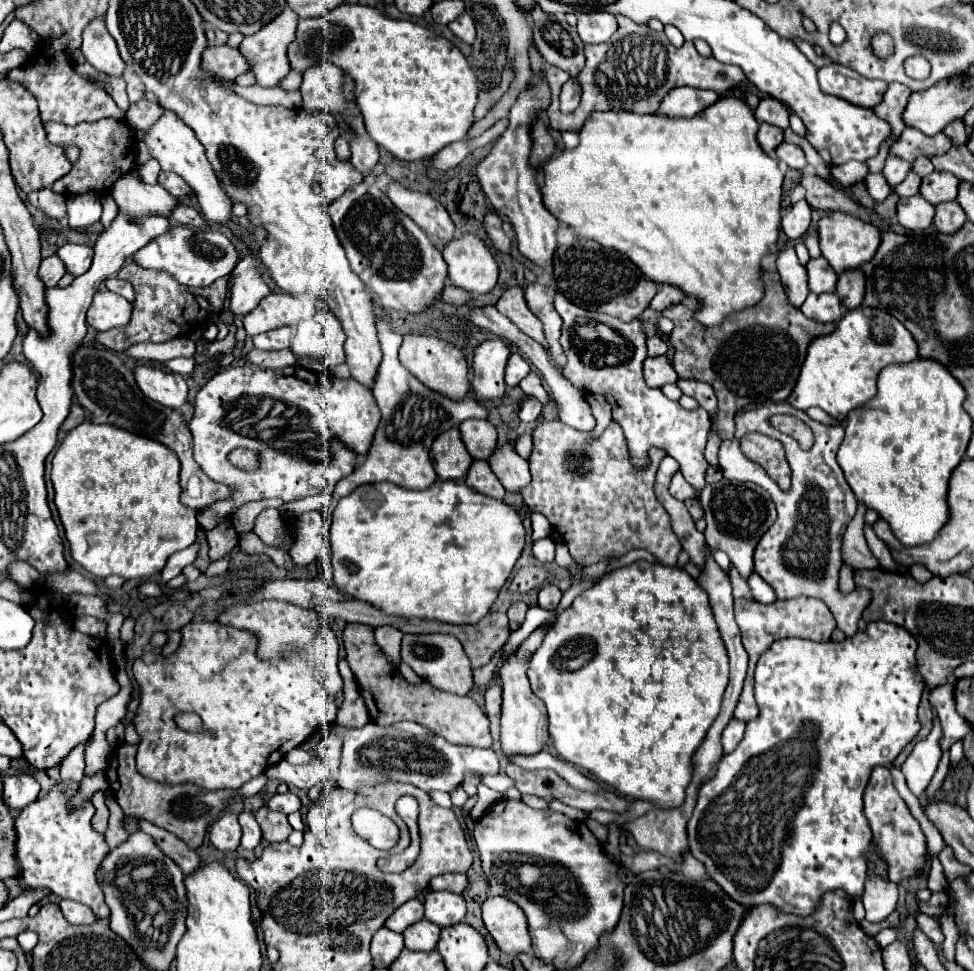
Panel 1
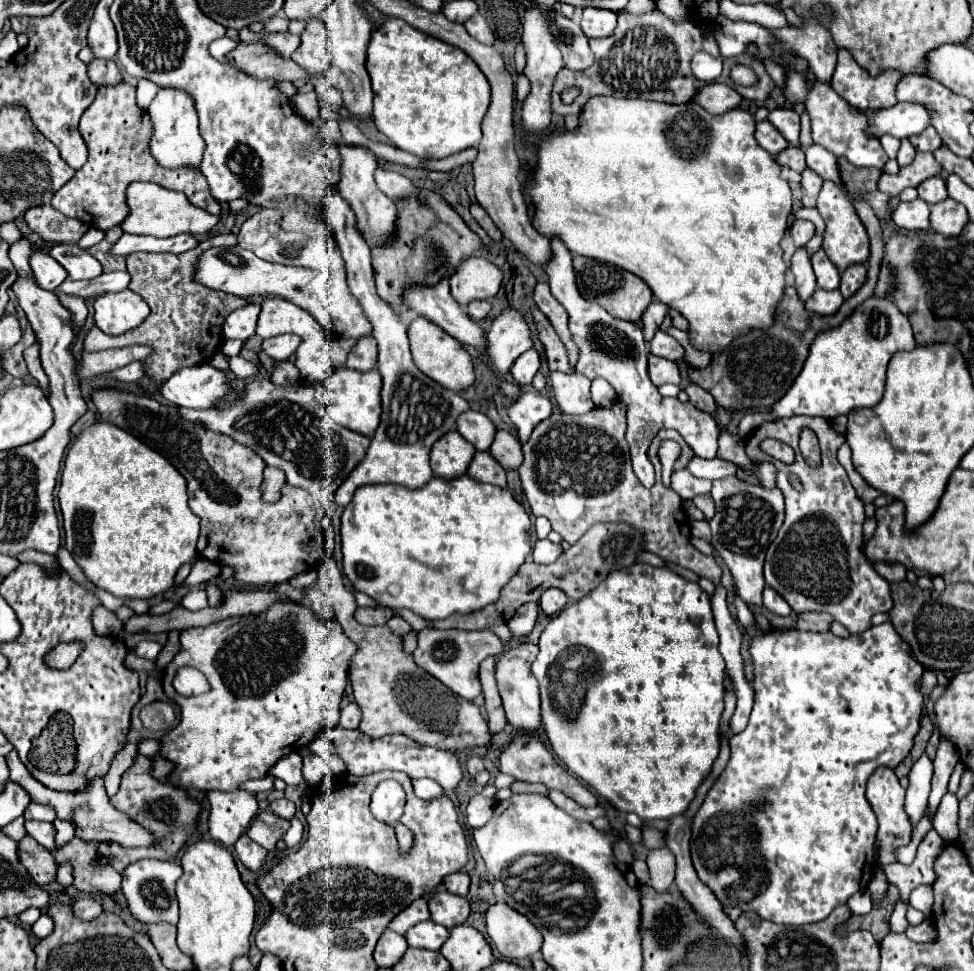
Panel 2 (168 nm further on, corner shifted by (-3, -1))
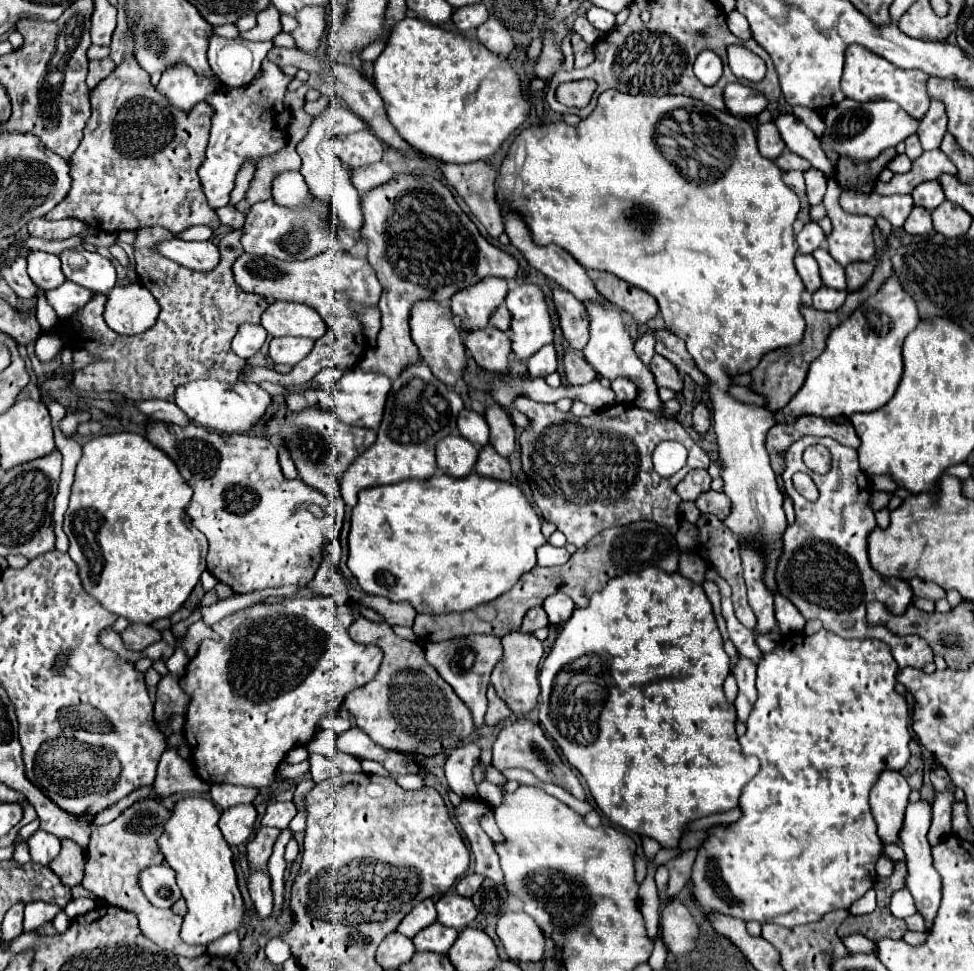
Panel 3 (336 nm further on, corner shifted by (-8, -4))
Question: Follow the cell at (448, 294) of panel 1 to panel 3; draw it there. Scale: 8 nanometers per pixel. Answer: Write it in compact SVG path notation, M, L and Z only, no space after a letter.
M502 304L494 314L492 314L492 318L490 318L490 324L492 326L496 326L496 328L500 328L500 330L508 330L510 328L510 312L508 312L508 308L506 308L506 304Z

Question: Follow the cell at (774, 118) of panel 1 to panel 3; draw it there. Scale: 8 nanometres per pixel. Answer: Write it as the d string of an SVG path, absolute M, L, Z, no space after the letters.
M780 114L774 124L778 126L778 132L790 152L806 158L816 170L824 172L826 178L832 176L832 162L826 158L816 134L806 124L802 124L802 120L798 120L794 114Z

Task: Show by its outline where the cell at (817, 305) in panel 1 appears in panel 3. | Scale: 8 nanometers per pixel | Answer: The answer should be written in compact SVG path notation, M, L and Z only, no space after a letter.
M822 286L818 288L814 294L812 294L812 306L816 310L826 310L826 312L834 312L838 310L846 300L846 292L844 290L834 290L834 288L828 288L828 286Z

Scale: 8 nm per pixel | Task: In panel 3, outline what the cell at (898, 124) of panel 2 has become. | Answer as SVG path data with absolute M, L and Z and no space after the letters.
M844 98L840 104L826 108L822 120L826 124L824 136L820 136L824 152L836 152L838 156L848 156L854 164L872 162L882 150L900 144L906 136L914 134L918 128L918 120L908 116L902 108L898 108L890 100L876 100L862 104Z

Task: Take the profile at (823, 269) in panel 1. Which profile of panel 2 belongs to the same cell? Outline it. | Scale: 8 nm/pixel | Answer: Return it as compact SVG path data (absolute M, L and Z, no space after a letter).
M819 249L811 257L811 263L813 263L813 271L815 271L815 277L817 277L819 289L831 291L831 289L837 289L839 287L839 271L829 261L829 257L825 257L825 251L823 249Z

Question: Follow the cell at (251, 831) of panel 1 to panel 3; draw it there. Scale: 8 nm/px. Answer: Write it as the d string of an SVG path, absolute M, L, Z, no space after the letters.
M266 870L250 872L248 892L254 902L254 912L260 918L268 918L272 912L272 890L270 890L270 876Z

